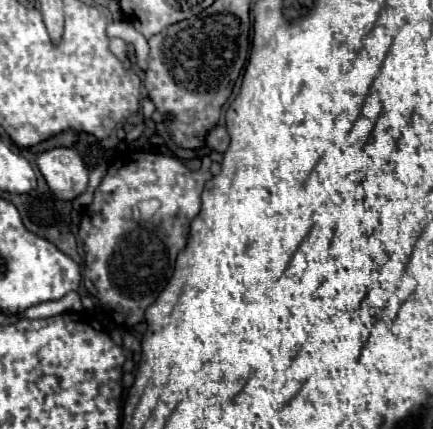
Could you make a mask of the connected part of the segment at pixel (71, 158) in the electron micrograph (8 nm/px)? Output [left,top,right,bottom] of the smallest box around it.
[37,148,89,200]

